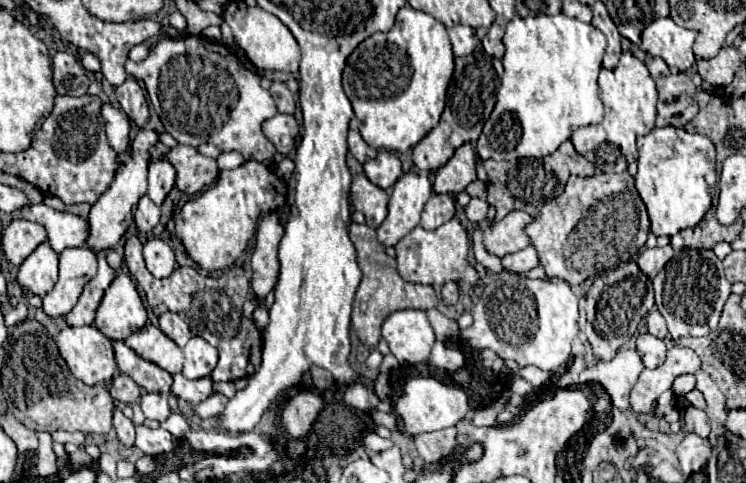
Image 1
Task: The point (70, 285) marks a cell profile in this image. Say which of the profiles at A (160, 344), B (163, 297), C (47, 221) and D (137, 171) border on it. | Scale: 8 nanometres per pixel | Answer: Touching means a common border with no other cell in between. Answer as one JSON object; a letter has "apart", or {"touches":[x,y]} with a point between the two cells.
{"A":"apart","B":"apart","C":{"touches":[72,247]},"D":{"touches":[90,248]}}

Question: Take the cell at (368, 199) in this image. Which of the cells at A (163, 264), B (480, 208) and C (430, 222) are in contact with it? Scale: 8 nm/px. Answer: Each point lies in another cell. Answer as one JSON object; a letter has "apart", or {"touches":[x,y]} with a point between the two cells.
{"A":"apart","B":"apart","C":"apart"}

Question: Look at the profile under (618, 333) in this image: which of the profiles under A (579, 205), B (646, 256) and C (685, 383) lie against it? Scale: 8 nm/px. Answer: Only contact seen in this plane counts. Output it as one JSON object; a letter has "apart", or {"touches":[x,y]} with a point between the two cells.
{"A":{"touches":[622,262]},"B":{"touches":[641,271]},"C":"apart"}

